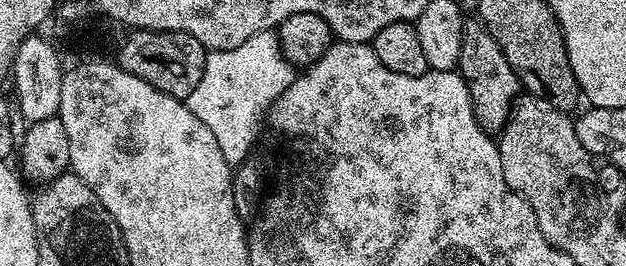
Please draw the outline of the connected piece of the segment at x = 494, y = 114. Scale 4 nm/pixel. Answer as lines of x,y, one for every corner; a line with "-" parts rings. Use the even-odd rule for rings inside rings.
465,19
458,71
470,90
474,114
482,130
489,134
500,133
522,89
520,79
514,74
510,62
506,62
506,54
502,54
502,46
494,42
494,38
484,29
479,19

